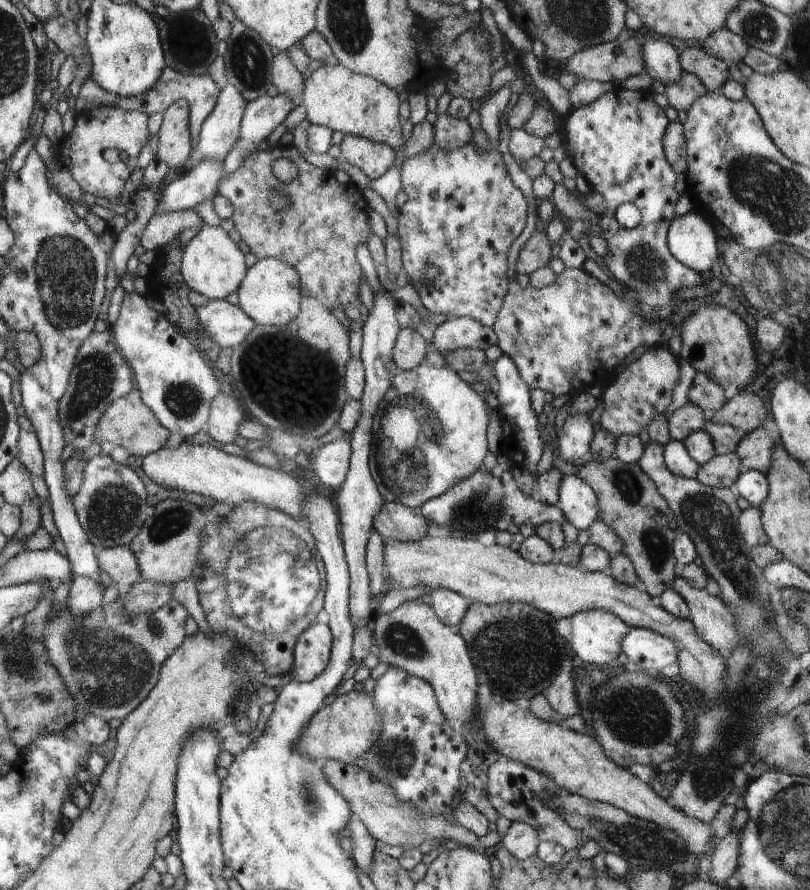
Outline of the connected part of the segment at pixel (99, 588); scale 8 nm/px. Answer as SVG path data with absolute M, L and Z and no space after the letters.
M76 576L72 584L71 591L67 600L70 610L76 612L78 616L84 616L86 612L92 614L96 608L102 606L106 587L92 578L86 576Z

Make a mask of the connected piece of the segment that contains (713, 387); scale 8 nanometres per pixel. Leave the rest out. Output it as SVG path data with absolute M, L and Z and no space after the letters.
M697 372L692 380L692 388L688 392L689 402L700 406L705 412L720 410L726 404L722 386L716 384L703 372Z

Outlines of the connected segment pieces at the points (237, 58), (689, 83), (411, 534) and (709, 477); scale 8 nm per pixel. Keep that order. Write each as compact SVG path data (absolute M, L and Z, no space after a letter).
M237 18L233 22L233 31L227 42L229 47L225 56L225 66L228 84L234 84L248 103L270 93L273 90L272 63L275 57L272 46L268 46L262 40L262 36L258 36L258 32L244 26Z
M685 72L680 82L665 84L663 94L666 95L670 105L677 111L688 112L688 108L692 108L692 102L696 102L698 98L708 94L708 90L706 90L706 86L702 84L700 78Z
M383 501L380 512L374 516L376 518L372 520L372 526L382 536L383 546L387 546L392 540L418 541L428 534L428 528L431 526L412 508L398 502Z
M736 453L714 455L712 460L701 465L695 479L710 487L733 488L741 471L740 458Z

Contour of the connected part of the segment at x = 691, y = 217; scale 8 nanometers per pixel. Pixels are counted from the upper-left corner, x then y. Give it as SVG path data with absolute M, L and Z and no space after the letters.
M692 209L684 215L678 216L670 227L669 248L670 252L688 268L696 270L696 272L706 272L710 270L710 266L714 264L714 260L718 258L718 248L716 248L716 228L712 230L706 222L706 218L697 211Z

